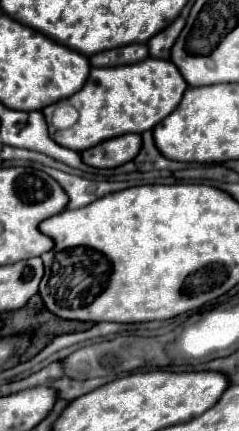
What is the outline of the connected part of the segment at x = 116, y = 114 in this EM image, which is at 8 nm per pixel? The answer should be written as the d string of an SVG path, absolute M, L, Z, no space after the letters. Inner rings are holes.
M148 57L134 65L92 69L86 85L78 93L62 101L76 107L80 113L78 121L70 129L58 131L52 127L50 119L54 105L48 105L46 109L42 109L42 113L46 117L46 123L50 125L50 137L58 145L74 151L84 151L112 137L154 129L164 117L168 117L178 107L186 87L188 85L184 77L172 61L158 61L154 57Z

